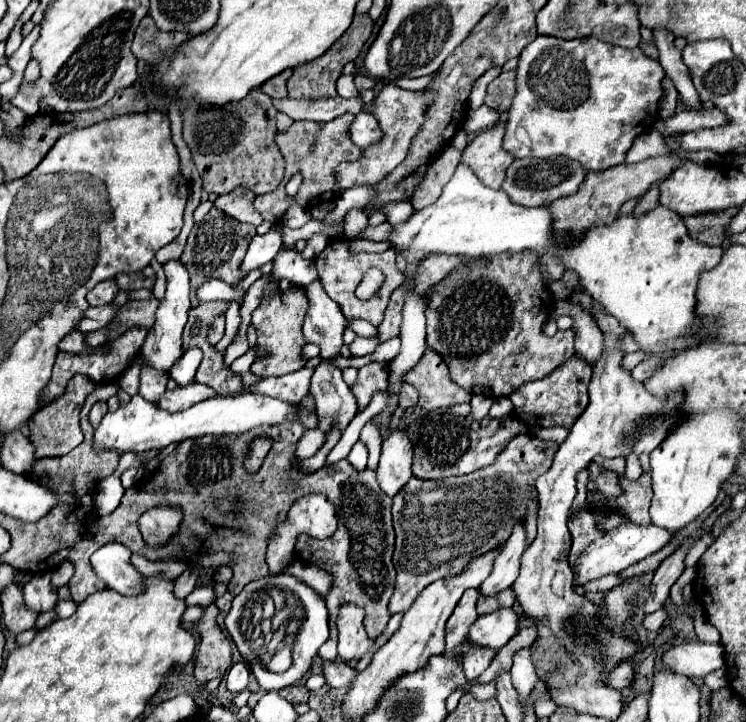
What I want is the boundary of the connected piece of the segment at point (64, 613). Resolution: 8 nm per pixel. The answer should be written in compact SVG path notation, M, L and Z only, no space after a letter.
M60 600L60 602L56 604L54 610L56 610L58 618L68 618L68 616L74 614L74 610L76 610L76 602L74 602L74 600Z

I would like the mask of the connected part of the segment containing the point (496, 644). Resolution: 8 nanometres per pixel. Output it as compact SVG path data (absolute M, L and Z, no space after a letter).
M498 608L496 612L478 616L468 632L468 644L472 646L488 646L500 650L516 632L518 632L518 614L514 608Z

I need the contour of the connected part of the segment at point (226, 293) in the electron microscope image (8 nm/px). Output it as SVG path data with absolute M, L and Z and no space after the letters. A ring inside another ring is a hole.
M206 280L198 290L196 290L196 298L200 302L206 302L206 300L236 300L236 302L242 302L244 298L244 292L240 290L232 290L228 284L224 284L222 280Z

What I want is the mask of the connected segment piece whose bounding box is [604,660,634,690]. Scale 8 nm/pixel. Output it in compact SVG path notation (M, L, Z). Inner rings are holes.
M624 660L624 662L620 662L616 668L612 668L610 672L608 672L608 676L604 678L604 684L608 684L608 682L614 682L614 688L616 690L622 690L622 688L626 688L630 682L632 682L632 666L630 666L630 662L628 660Z

